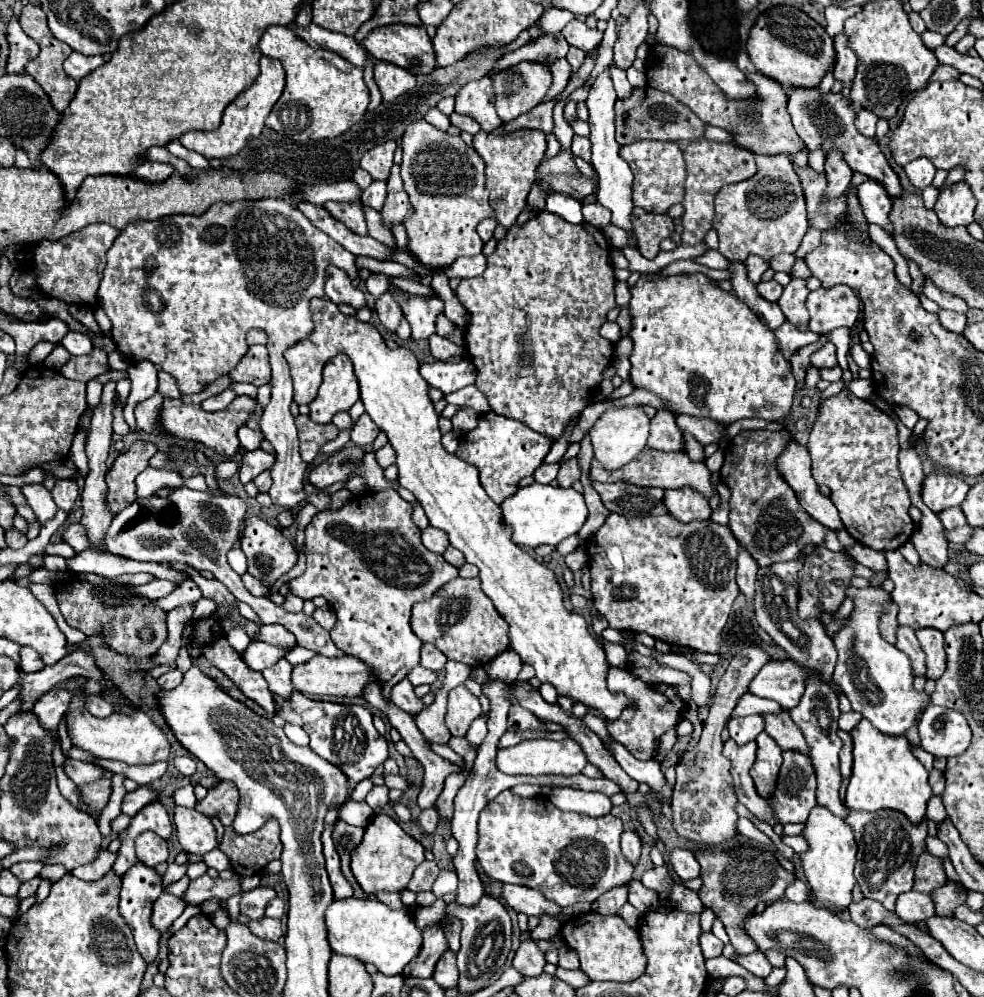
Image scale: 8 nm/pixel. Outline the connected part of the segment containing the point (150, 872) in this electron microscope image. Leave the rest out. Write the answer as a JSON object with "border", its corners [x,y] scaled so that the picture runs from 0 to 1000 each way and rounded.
{"border":[[[138,866],[124,882],[124,896],[122,896],[122,918],[126,920],[126,924],[130,926],[130,930],[134,932],[140,956],[148,962],[148,966],[154,966],[161,958],[161,944],[165,940],[165,936],[154,928],[152,920],[154,920],[154,908],[157,904],[163,900],[165,896],[165,880],[154,872],[148,870],[146,866]]]}

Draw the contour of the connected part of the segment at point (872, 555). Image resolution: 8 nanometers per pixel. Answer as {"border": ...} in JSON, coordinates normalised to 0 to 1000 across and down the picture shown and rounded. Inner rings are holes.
{"border":[[[874,545],[866,547],[860,551],[860,555],[866,557],[866,561],[870,561],[872,565],[884,569],[886,573],[902,573],[900,569],[900,561],[898,561],[898,553],[890,553],[890,551],[884,551],[884,549],[878,549]]]}

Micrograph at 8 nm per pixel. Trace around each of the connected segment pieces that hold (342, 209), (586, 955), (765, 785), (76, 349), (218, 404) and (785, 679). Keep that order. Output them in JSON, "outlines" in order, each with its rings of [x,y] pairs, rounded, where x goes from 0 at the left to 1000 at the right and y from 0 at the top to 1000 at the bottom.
{"outlines":[[[[331,202],[329,208],[333,210],[333,214],[337,214],[337,218],[354,226],[354,230],[358,230],[362,236],[372,236],[370,208],[366,206],[366,202]]],[[[604,914],[591,916],[577,922],[571,928],[573,944],[577,950],[585,952],[589,960],[589,972],[602,984],[644,984],[657,974],[657,958],[652,954],[650,940],[646,932],[638,930],[630,918],[610,918]]],[[[778,735],[770,737],[768,747],[770,747],[768,763],[762,771],[762,777],[766,781],[770,797],[774,801],[780,801],[780,799],[787,797],[791,773],[793,773],[793,767],[795,767],[795,751]]],[[[69,332],[61,346],[71,354],[71,356],[87,356],[93,352],[93,342],[87,336],[81,336],[77,332]]],[[[230,388],[226,394],[222,394],[222,396],[217,396],[217,398],[211,398],[211,400],[205,404],[205,408],[207,408],[209,412],[224,412],[224,410],[232,408],[238,398],[240,398],[238,390],[236,390],[236,388]]],[[[783,663],[764,681],[762,695],[789,703],[797,711],[807,711],[819,691],[819,683],[833,675],[823,673],[807,663]]]]}

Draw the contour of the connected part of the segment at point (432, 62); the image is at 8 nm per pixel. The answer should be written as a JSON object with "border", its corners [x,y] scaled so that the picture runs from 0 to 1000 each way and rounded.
{"border":[[[394,25],[394,27],[386,27],[386,29],[380,29],[378,33],[374,33],[374,37],[368,41],[368,45],[374,49],[374,53],[380,59],[404,65],[404,67],[417,71],[423,77],[425,75],[435,75],[443,69],[443,53],[441,53],[437,37],[433,35],[431,25]]]}

